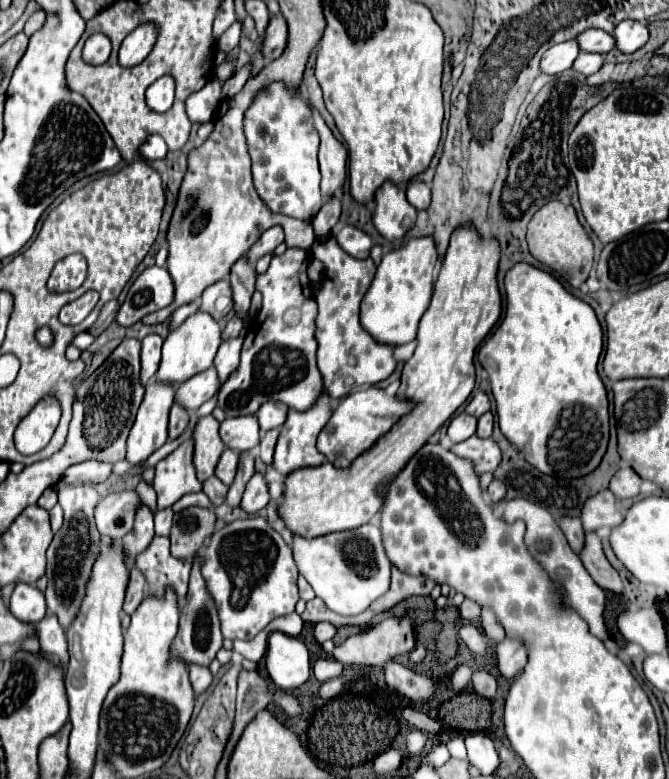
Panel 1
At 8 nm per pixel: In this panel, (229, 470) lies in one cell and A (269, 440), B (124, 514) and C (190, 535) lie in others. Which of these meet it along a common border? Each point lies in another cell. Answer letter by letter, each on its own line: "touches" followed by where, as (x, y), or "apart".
A: apart
B: apart
C: apart

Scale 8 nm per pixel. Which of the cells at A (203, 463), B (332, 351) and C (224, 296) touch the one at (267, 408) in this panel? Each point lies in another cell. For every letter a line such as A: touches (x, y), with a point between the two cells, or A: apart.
A: apart
B: apart
C: apart

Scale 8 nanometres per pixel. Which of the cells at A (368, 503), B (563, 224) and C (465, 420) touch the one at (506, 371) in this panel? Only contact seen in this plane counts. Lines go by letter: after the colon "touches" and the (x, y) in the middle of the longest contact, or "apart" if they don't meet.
A: touches (481, 344)
B: touches (550, 271)
C: apart

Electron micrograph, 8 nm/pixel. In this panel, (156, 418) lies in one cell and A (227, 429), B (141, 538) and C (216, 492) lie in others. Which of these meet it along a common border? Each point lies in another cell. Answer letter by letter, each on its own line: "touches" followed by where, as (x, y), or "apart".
A: apart
B: apart
C: apart

